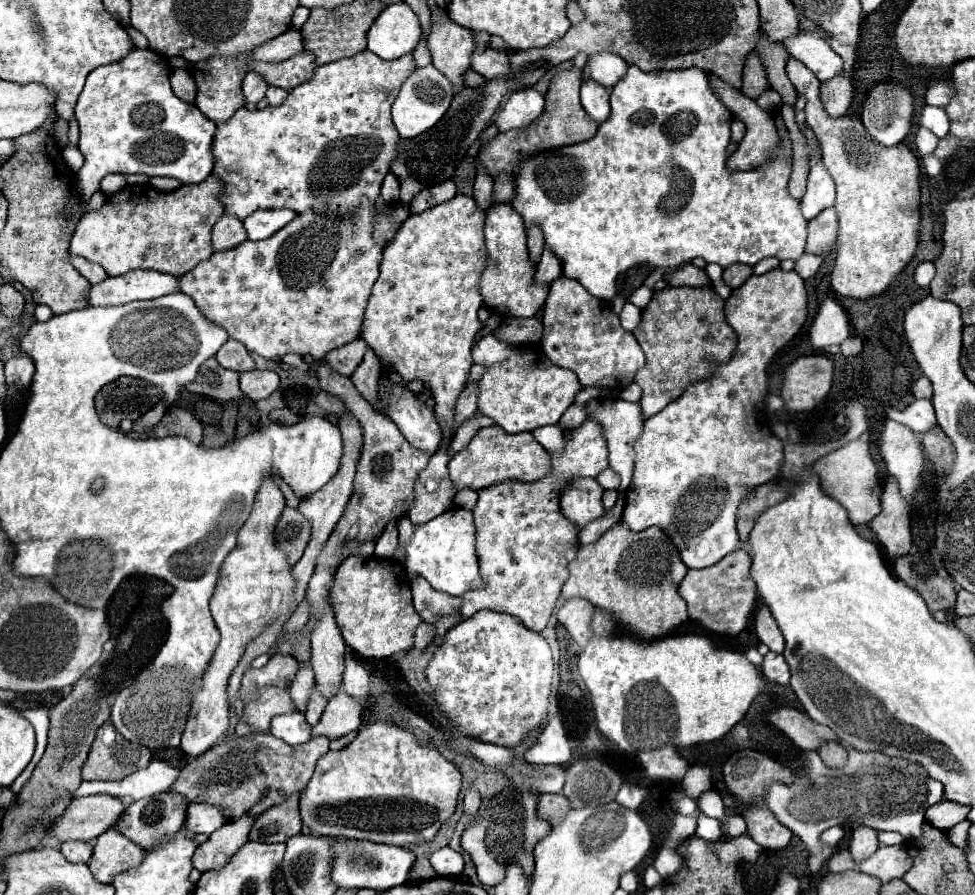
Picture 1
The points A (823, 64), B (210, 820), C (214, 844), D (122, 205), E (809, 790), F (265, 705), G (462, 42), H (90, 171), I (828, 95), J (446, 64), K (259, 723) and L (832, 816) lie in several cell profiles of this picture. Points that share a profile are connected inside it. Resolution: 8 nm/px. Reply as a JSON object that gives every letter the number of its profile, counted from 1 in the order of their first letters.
{"A":1,"B":2,"C":3,"D":4,"E":5,"F":6,"G":7,"H":8,"I":9,"J":7,"K":6,"L":5}

